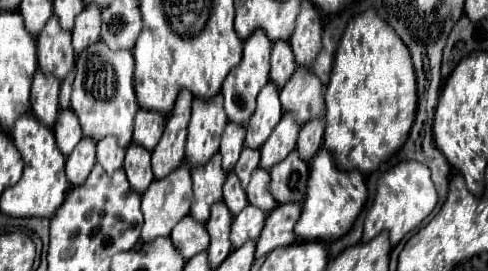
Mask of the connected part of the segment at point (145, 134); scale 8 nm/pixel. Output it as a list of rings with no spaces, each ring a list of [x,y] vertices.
[[[139,110],[135,116],[135,130],[133,130],[133,142],[141,144],[147,150],[153,150],[163,134],[165,128],[165,116],[155,110]]]

